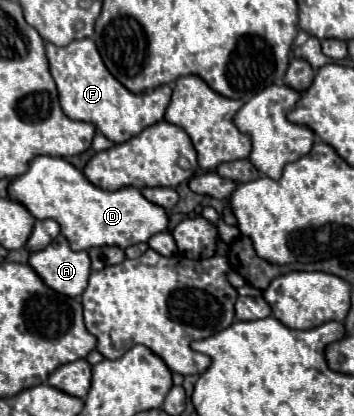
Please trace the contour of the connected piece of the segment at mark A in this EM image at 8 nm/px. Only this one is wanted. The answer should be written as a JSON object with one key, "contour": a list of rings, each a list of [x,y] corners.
{"contour":[[[58,235],[46,249],[30,253],[30,267],[66,297],[80,297],[90,277],[90,257],[86,251],[72,251],[66,237]]]}

